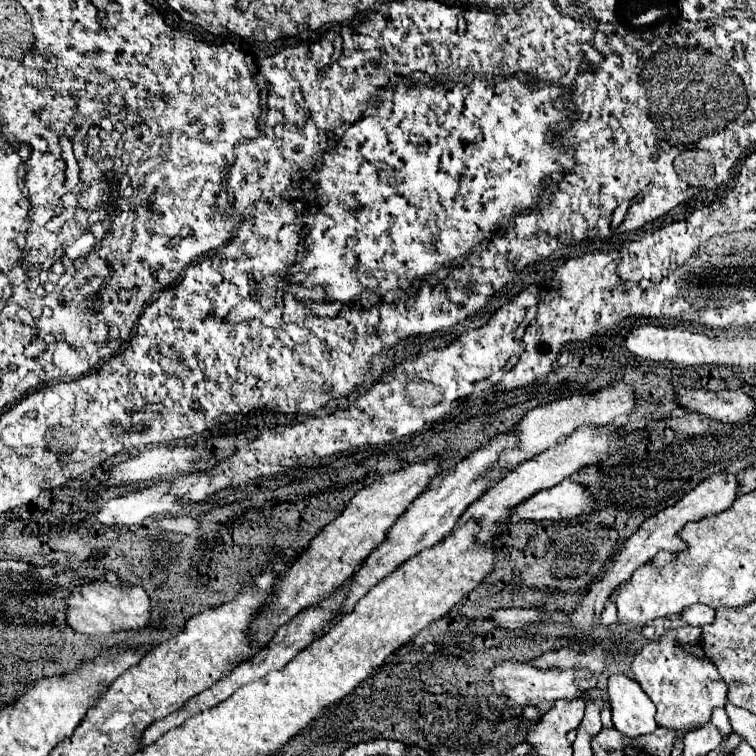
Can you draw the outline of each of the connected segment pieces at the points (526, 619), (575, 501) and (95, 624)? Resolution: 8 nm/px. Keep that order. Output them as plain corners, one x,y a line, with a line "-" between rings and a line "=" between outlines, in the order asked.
507,608
507,610
495,610
491,612
489,620
493,622
493,626
501,626
501,628
523,628
531,622
539,622
539,616
541,616
541,610
537,608
531,608
531,610
525,610
525,608
=
569,478
523,500
513,508
513,514
521,520
563,520
579,514
591,514
595,512
595,506
593,496
=
85,580
77,590
71,590
67,600
67,624
81,634
89,636
101,636
111,634
117,630
139,630
149,622
149,598
145,590
137,584
121,582
119,586
107,582
107,580

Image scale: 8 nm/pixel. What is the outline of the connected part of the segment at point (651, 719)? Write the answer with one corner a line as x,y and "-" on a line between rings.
623,674
609,676
607,694
613,710
613,724
619,732
629,738
637,738
657,728
655,704
641,690
641,686
637,686
635,680

